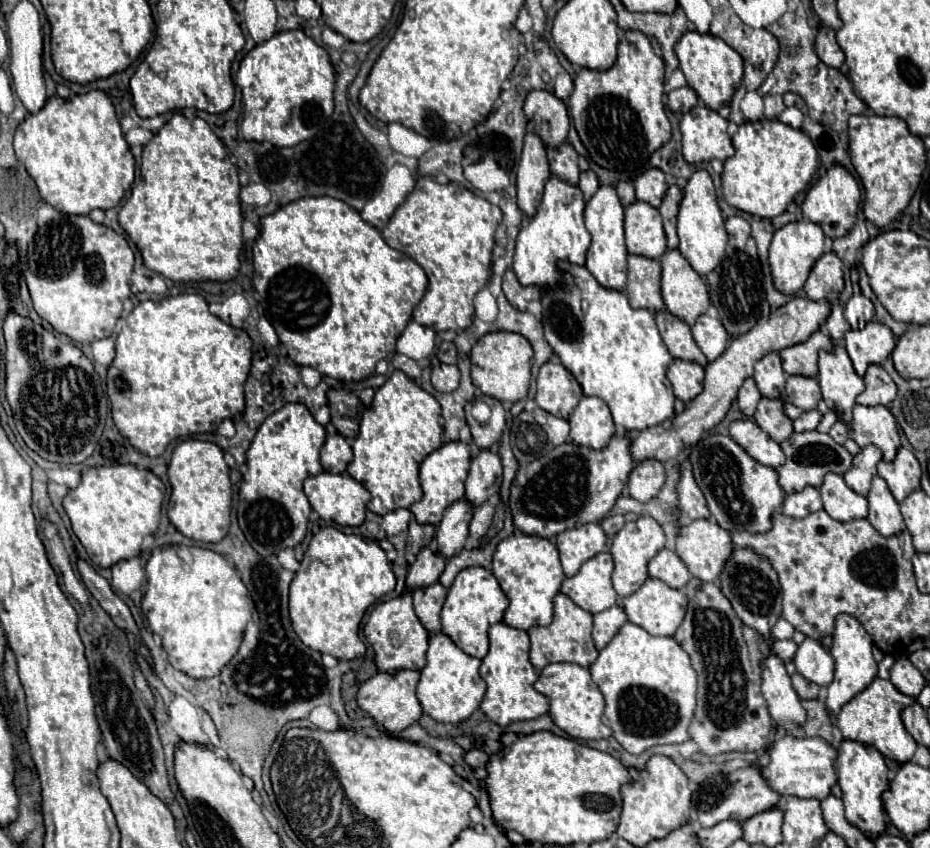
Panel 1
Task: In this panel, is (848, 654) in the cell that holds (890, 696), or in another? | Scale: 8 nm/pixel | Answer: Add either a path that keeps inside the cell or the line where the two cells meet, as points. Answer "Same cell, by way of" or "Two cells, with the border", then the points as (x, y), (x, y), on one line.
Two cells, with the border (834, 717), (841, 711), (843, 704), (849, 702), (861, 690), (867, 688), (877, 677)

